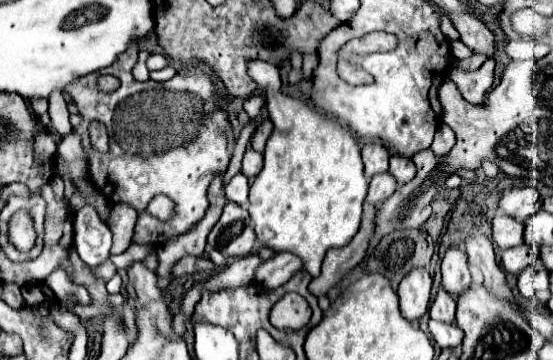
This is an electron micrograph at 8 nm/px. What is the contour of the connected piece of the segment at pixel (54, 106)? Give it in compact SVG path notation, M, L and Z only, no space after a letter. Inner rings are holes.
M54 92L52 98L50 98L50 108L48 108L48 114L50 114L50 122L52 122L52 128L58 132L58 134L68 134L72 130L70 126L70 112L66 108L66 102L62 98L60 92Z

